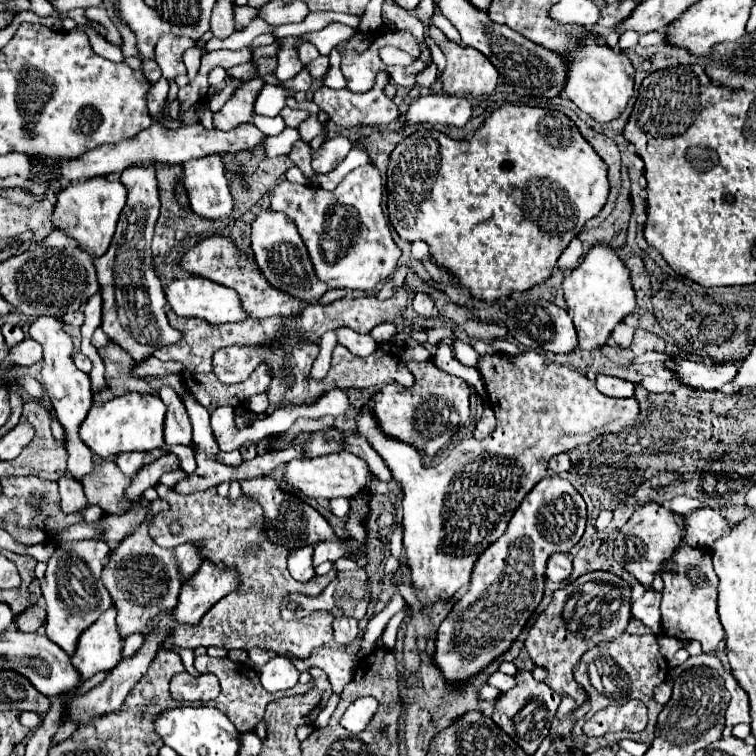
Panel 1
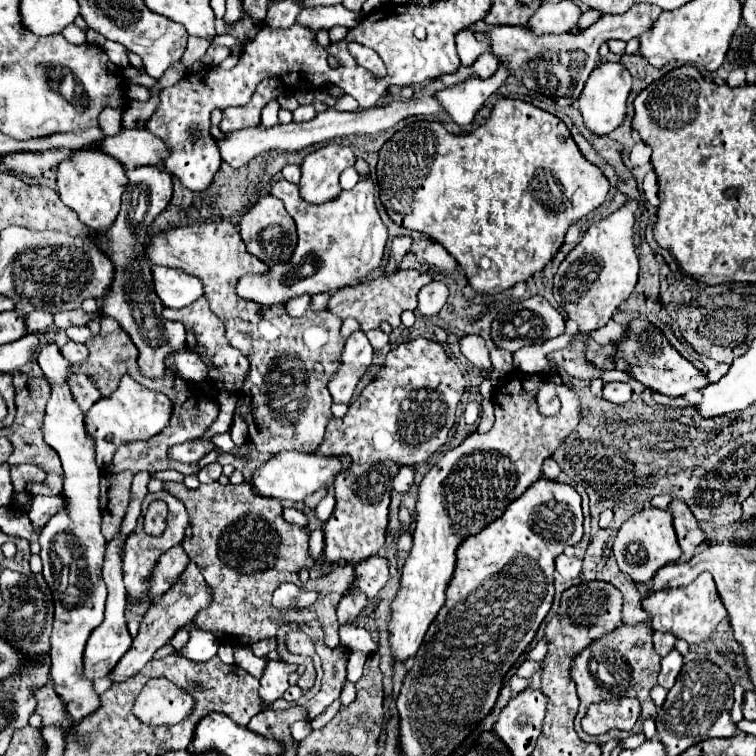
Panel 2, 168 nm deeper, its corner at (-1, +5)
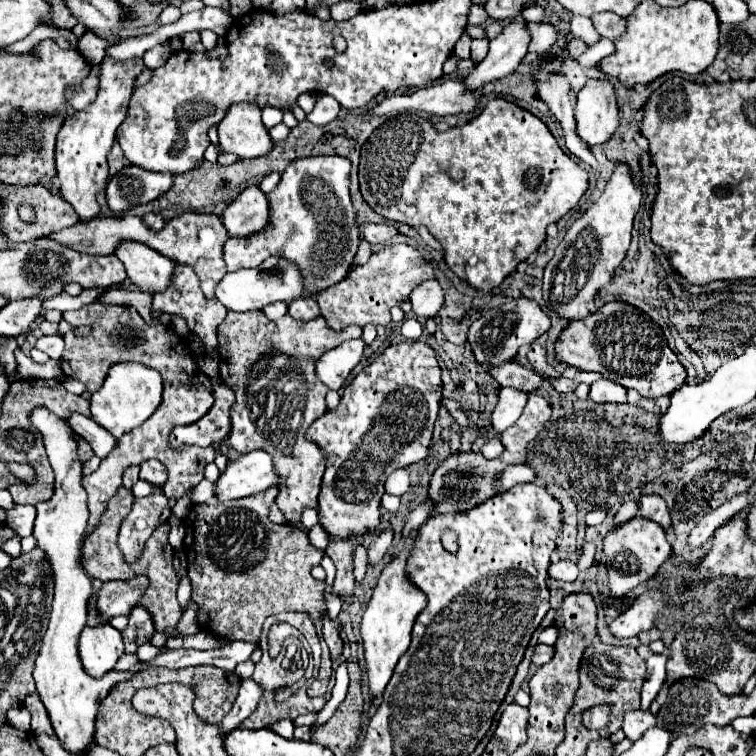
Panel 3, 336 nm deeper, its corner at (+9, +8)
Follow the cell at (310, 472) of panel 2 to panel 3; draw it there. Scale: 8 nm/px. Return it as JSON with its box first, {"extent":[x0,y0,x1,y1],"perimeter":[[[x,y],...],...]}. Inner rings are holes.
{"extent":[214,451,278,501],"perimeter":[[[252,451],[226,465],[214,485],[214,495],[220,501],[240,499],[262,493],[270,485],[278,485],[272,457],[266,451]]]}

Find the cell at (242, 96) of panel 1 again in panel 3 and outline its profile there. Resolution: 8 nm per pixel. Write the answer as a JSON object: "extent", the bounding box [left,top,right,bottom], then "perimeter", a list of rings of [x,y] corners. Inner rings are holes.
{"extent":[218,105,274,159],"perimeter":[[[232,105],[224,121],[218,125],[222,149],[242,159],[256,159],[270,153],[274,141],[264,129],[260,115],[262,111],[256,105]]]}

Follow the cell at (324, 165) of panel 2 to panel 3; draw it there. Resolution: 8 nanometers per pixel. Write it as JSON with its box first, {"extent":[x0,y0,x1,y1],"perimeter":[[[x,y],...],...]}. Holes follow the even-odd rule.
{"extent":[224,157,360,297],"perimeter":[[[306,157],[292,161],[280,177],[276,189],[272,189],[268,197],[270,219],[268,229],[254,233],[252,237],[230,237],[224,243],[224,263],[228,271],[238,271],[244,267],[258,267],[268,257],[282,257],[298,265],[300,273],[304,273],[304,297],[312,297],[336,283],[340,283],[352,267],[354,255],[360,243],[360,227],[356,223],[356,211],[350,201],[350,161],[344,157]]]}

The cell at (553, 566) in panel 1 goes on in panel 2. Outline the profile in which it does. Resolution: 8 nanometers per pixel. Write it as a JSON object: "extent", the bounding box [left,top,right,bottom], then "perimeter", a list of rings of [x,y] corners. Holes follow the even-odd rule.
{"extent":[556,554,582,580],"perimeter":[[[560,554],[558,560],[556,560],[556,572],[558,572],[564,580],[574,580],[574,578],[578,578],[580,568],[582,568],[582,562],[580,562],[578,558],[574,558],[574,556]]]}

